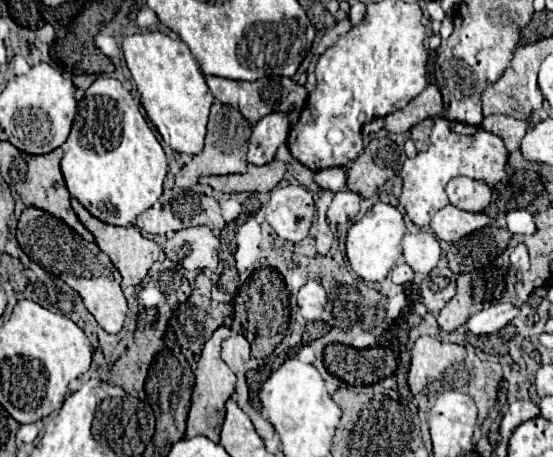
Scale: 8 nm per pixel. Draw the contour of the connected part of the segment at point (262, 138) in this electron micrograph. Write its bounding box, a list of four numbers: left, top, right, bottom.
[247,113,289,165]

